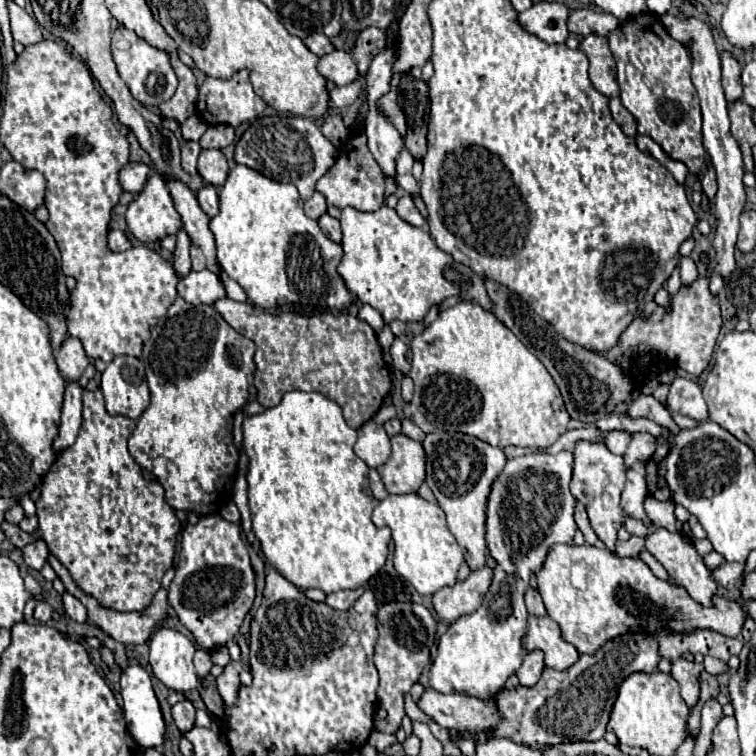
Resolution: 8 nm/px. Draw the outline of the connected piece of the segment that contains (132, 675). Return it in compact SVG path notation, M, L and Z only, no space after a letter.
M128 667L122 671L120 693L124 699L124 715L128 731L142 749L160 747L166 735L166 723L152 691L150 675L140 667Z

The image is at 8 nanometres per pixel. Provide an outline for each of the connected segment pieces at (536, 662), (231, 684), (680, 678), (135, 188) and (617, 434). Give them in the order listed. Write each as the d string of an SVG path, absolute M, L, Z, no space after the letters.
M530 651L524 657L524 661L520 665L520 671L516 671L516 675L518 675L522 685L532 687L540 679L542 669L544 669L544 653L542 651Z
M232 661L224 667L224 673L216 679L218 681L218 691L224 699L226 705L232 705L236 703L238 699L238 689L240 689L240 671L242 671L242 665L238 661Z
M678 659L670 671L670 675L680 683L682 699L690 709L694 709L700 699L700 671L702 671L700 663L686 659Z
M128 163L118 173L120 187L128 193L140 193L144 189L150 173L152 173L152 169L146 163Z
M610 431L606 435L606 445L616 455L624 455L624 451L626 451L630 441L632 441L632 435L626 433L626 431Z

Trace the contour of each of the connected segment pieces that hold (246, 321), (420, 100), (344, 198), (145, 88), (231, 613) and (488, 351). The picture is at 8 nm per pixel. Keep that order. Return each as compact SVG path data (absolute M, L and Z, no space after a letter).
M218 299L212 305L222 319L238 333L256 343L256 397L264 407L276 407L288 391L320 391L342 407L344 421L358 429L374 417L390 391L390 373L384 365L376 333L354 315L318 313L312 317L298 313L270 313L252 303Z
M404 75L400 81L398 103L406 115L408 133L404 139L406 149L414 159L422 161L426 155L426 115L428 115L428 85L422 79L414 79L412 75Z
M364 137L350 139L338 153L336 163L318 179L316 191L320 191L328 205L334 207L354 207L358 211L376 211L384 203L384 175L380 171L380 165L372 157L372 153L366 147Z
M118 27L112 33L112 55L118 65L120 77L126 81L130 93L148 107L158 107L162 101L170 99L178 87L178 79L174 75L174 69L170 65L168 53L148 45L144 39L140 39L134 31L126 27Z
M208 515L196 525L184 527L182 551L168 589L168 601L182 625L190 629L196 641L206 649L224 645L240 631L240 625L254 603L254 571L248 549L240 537L240 525L230 523L220 515Z
M460 301L454 307L440 311L438 319L424 329L422 335L414 337L410 349L410 377L416 385L412 401L436 429L460 431L500 449L508 445L546 449L562 433L566 433L570 415L548 369L520 343L520 339L516 339L508 327L504 327L504 323L496 319L494 313L484 311L480 305Z

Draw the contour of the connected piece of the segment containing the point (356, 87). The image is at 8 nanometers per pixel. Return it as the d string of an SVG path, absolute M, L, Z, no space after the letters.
M356 79L356 81L352 81L350 85L344 85L344 87L334 87L334 89L330 89L330 107L334 107L334 109L348 107L360 95L362 95L362 83L360 83L360 79Z

